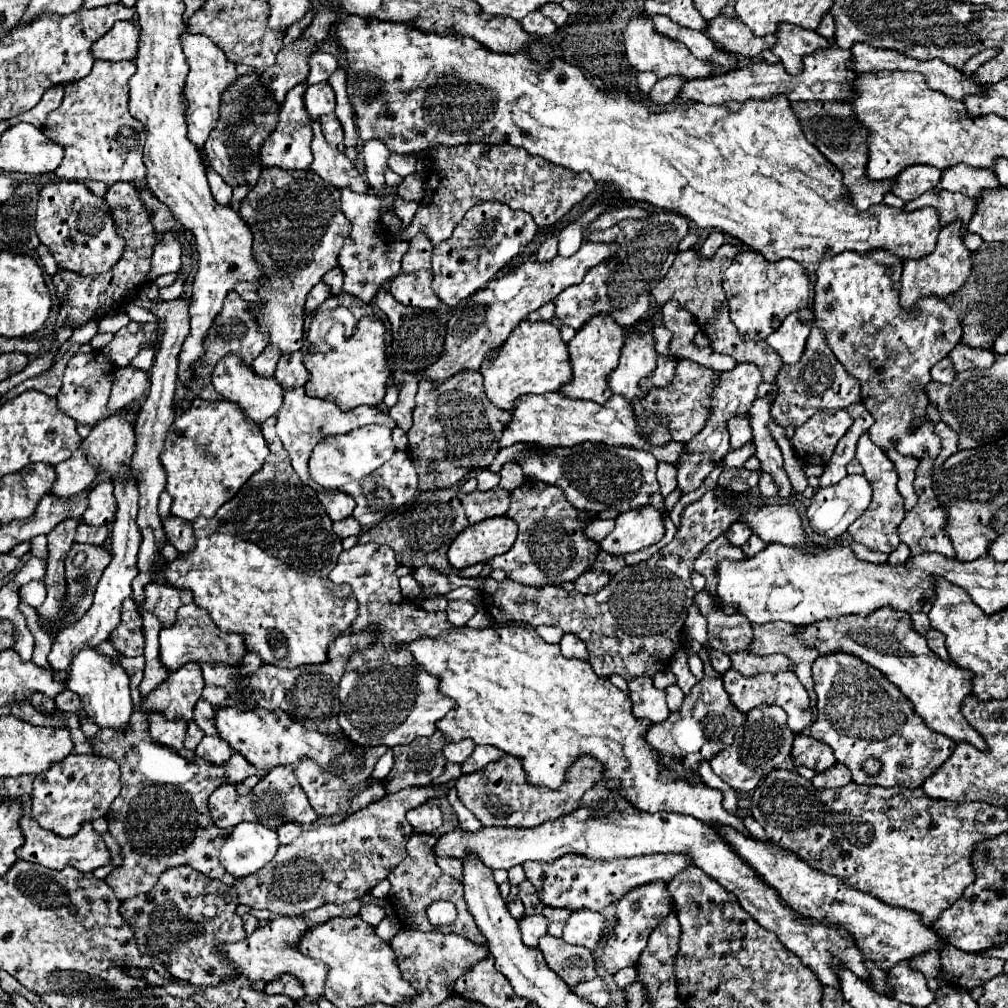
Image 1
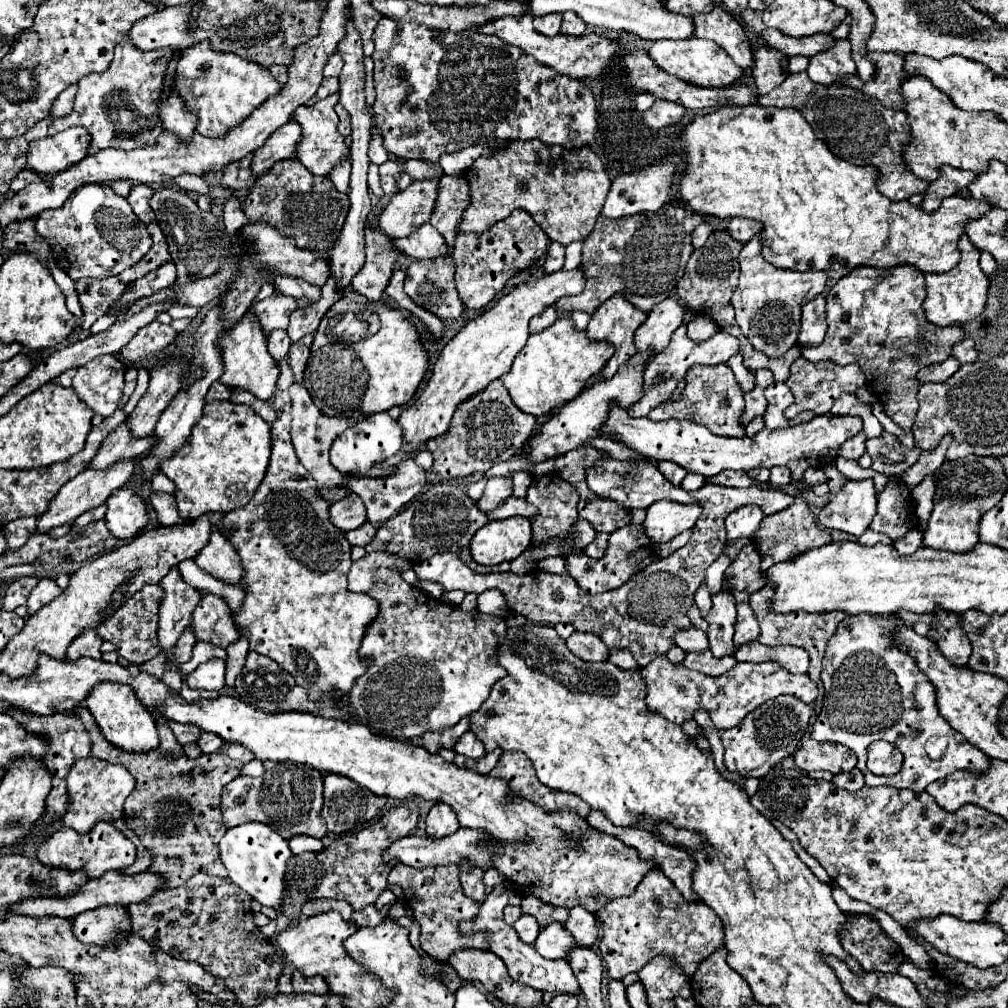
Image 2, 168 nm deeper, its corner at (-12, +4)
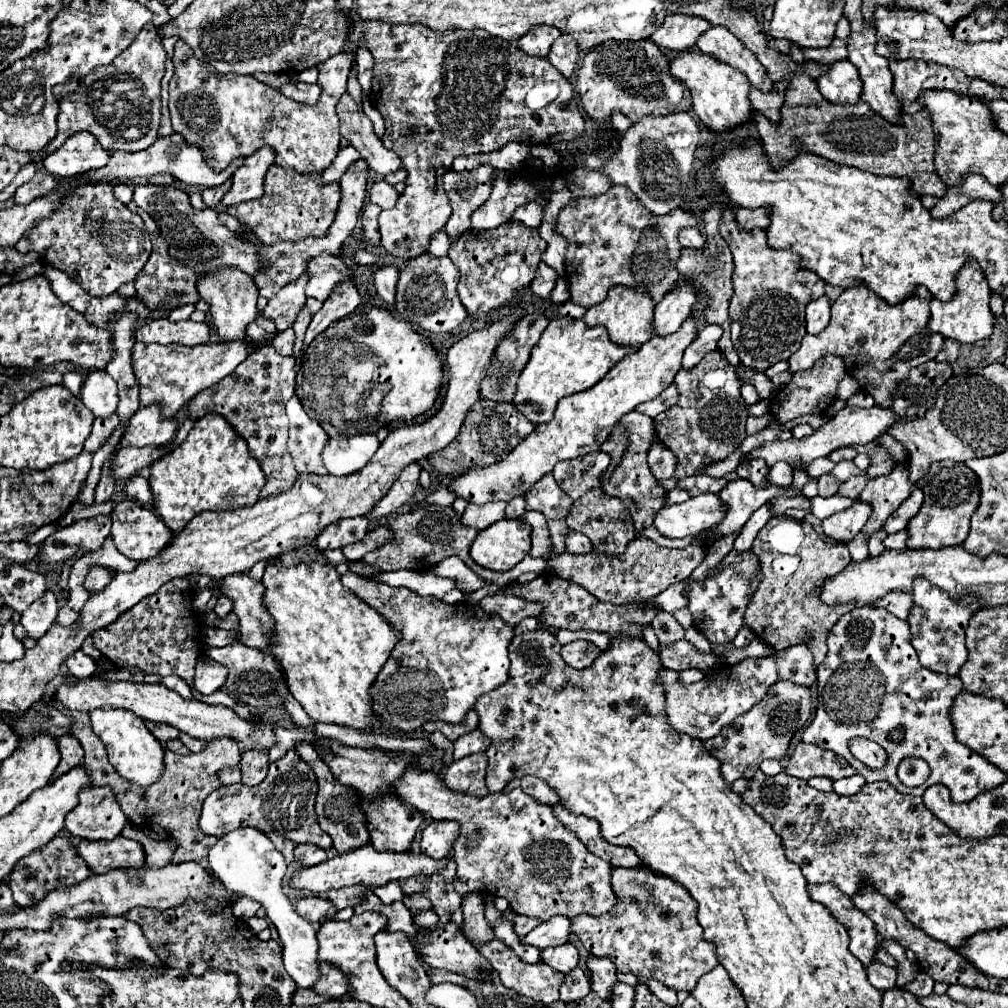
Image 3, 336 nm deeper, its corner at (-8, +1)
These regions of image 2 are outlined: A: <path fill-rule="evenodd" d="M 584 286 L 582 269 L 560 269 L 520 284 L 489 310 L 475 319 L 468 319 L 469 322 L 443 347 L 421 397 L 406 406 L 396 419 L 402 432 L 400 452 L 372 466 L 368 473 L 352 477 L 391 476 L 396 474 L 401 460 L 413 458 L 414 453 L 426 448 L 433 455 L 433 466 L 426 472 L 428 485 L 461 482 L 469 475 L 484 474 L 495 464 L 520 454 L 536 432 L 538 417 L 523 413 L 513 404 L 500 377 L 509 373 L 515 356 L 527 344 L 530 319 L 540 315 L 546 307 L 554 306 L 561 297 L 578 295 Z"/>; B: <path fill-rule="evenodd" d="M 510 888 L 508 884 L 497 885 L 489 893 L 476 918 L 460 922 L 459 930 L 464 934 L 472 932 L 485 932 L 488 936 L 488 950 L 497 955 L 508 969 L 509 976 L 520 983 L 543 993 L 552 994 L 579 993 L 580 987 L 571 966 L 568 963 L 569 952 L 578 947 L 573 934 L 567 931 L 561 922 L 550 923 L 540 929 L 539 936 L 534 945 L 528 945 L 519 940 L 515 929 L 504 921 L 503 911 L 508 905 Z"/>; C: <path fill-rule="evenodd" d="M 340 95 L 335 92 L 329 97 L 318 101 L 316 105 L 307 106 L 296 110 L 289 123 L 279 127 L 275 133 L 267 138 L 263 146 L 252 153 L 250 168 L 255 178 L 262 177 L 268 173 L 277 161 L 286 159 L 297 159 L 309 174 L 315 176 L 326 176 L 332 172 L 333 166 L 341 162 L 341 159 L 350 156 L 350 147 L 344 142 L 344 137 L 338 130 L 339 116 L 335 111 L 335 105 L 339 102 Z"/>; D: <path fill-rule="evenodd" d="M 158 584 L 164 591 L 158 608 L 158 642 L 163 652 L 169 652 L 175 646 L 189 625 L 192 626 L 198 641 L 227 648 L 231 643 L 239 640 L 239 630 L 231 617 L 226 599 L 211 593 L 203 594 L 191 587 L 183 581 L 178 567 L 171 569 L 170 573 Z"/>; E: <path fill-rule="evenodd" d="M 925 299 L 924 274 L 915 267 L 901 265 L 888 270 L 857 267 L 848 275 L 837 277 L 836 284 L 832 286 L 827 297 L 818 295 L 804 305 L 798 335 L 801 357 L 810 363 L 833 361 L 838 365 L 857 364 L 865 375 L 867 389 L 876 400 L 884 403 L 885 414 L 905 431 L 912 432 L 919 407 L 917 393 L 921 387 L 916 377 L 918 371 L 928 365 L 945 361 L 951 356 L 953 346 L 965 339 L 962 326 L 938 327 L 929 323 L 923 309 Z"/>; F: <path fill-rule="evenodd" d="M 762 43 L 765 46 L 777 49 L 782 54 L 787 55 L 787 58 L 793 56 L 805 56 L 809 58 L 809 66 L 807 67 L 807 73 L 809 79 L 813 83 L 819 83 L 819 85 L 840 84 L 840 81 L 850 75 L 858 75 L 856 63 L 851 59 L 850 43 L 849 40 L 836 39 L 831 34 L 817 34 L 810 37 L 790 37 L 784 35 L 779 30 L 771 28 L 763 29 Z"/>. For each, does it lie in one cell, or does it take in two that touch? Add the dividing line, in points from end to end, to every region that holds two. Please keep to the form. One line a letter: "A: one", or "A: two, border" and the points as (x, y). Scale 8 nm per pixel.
A: two, border (499, 380), (493, 380), (462, 402), (455, 409), (448, 430), (431, 438), (426, 447)
B: two, border (534, 945), (534, 948), (544, 958), (567, 960)
C: two, border (292, 120), (297, 123), (301, 132), (293, 155), (294, 157)
D: two, border (203, 594), (192, 612), (190, 624)
E: two, border (826, 297), (825, 321), (827, 328), (824, 337), (818, 344), (799, 346)
F: two, border (836, 39), (832, 47), (813, 54), (809, 58)

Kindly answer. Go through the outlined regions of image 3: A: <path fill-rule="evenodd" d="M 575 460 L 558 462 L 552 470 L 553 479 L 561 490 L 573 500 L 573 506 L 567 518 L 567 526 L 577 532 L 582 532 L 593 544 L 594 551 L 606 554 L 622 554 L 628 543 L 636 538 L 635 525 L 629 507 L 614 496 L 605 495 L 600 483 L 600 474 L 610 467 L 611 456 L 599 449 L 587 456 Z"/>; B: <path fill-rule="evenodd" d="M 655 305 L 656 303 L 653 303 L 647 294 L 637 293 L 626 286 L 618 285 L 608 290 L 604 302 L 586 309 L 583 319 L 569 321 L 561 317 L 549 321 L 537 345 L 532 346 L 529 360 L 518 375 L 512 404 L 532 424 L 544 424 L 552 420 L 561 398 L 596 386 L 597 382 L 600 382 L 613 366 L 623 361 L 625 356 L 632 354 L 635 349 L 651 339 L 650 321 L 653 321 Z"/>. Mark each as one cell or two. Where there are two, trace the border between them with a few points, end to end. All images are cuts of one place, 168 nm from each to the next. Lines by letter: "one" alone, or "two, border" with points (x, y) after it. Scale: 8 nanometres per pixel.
A: one
B: two, border (582, 319), (588, 327), (602, 325), (613, 342), (621, 346), (631, 345), (635, 348)

